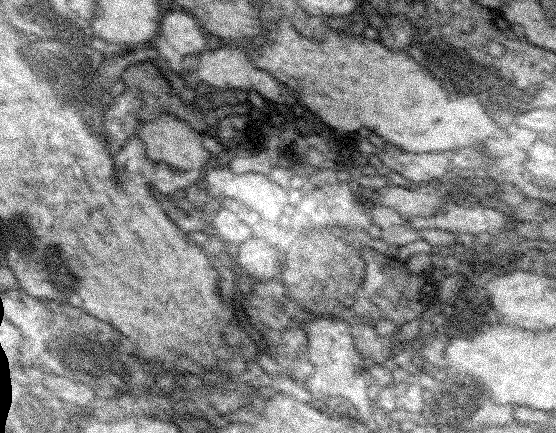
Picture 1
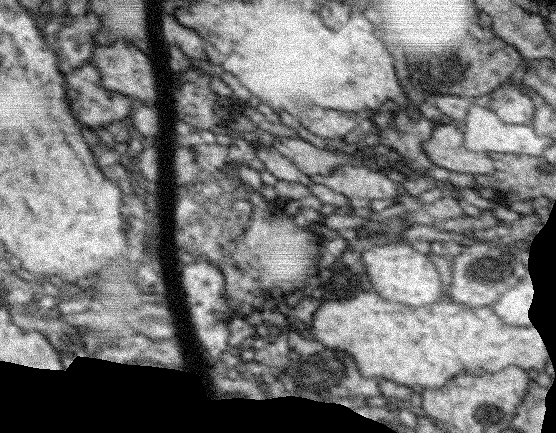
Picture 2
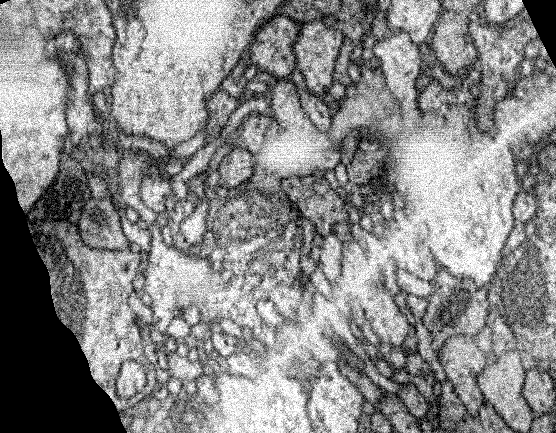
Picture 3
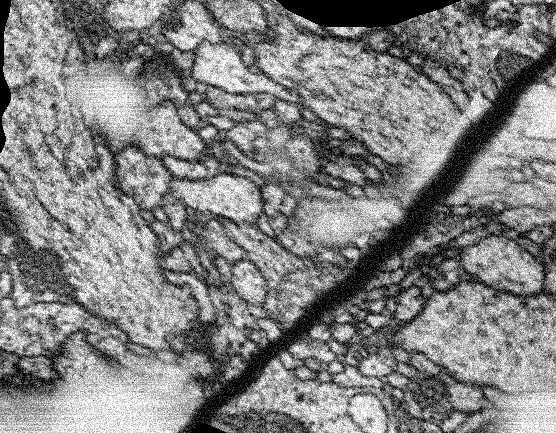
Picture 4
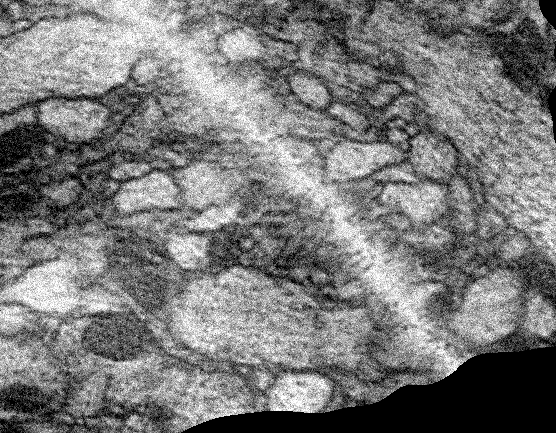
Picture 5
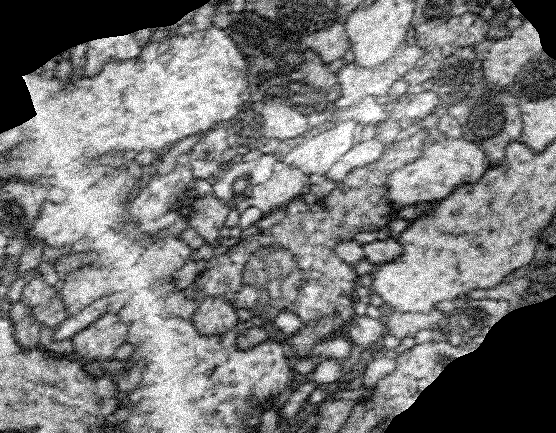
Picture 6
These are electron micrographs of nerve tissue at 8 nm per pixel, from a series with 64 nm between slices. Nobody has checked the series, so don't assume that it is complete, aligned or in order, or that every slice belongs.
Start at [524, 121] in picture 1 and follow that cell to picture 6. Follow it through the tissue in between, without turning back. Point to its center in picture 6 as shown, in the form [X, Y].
[331, 44]

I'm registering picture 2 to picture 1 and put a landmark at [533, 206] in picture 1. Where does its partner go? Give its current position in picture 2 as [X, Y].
[430, 184]

